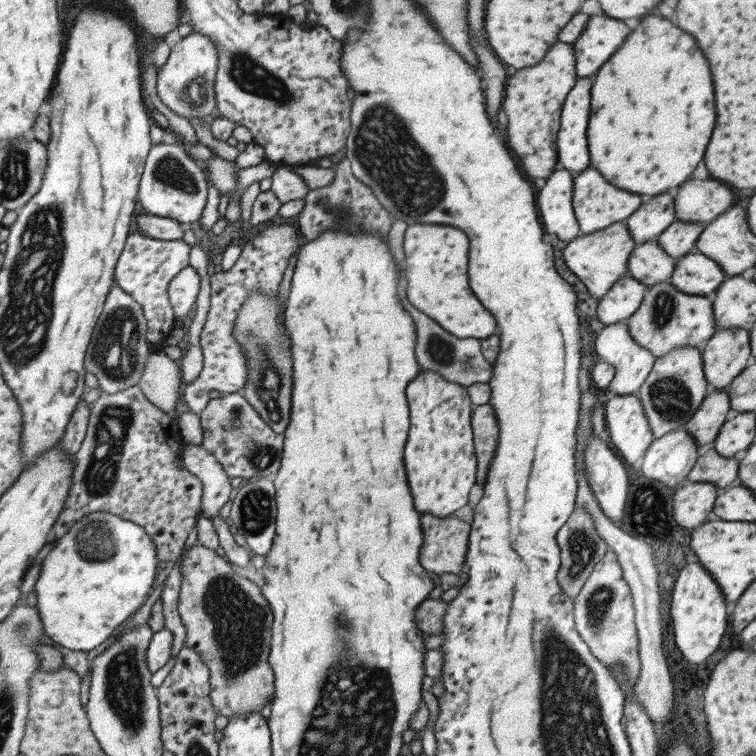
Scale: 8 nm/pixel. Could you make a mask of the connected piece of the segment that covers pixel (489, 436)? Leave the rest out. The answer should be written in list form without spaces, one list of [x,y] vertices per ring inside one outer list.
[[[489,403],[472,407],[470,416],[476,464],[476,483],[484,485],[486,472],[497,442],[497,423]]]

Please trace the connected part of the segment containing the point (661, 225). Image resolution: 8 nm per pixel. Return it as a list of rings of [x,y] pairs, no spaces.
[[[659,194],[649,202],[641,204],[633,214],[625,220],[630,237],[636,244],[655,239],[675,219],[673,200],[667,194]]]

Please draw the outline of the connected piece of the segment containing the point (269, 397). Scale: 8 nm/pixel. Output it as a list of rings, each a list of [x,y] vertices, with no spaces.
[[[252,290],[237,313],[232,337],[242,348],[248,366],[248,380],[240,390],[241,396],[257,411],[261,420],[277,434],[282,434],[289,422],[291,390],[291,354],[289,338],[282,320],[278,321],[276,294]]]

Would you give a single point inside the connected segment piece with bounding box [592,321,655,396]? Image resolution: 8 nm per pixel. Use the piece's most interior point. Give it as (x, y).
(631, 364)

